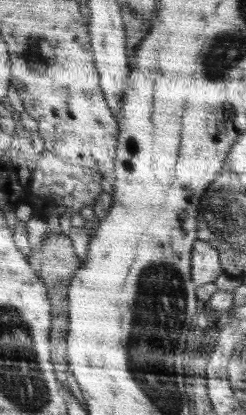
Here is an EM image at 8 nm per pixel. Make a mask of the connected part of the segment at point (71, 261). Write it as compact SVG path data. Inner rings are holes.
M51 233L47 234L48 237L44 240L42 248L34 248L31 251L30 263L32 263L37 271L38 275L45 280L45 284L49 287L49 296L53 300L54 307L54 327L52 327L52 363L55 363L58 367L58 377L60 381L64 383L64 387L72 393L70 390L70 349L68 349L68 341L70 341L70 315L71 315L71 301L70 301L70 289L73 283L74 277L76 277L77 271L84 265L83 259L78 257L76 253L76 247L72 245L72 239L66 237L63 233Z

